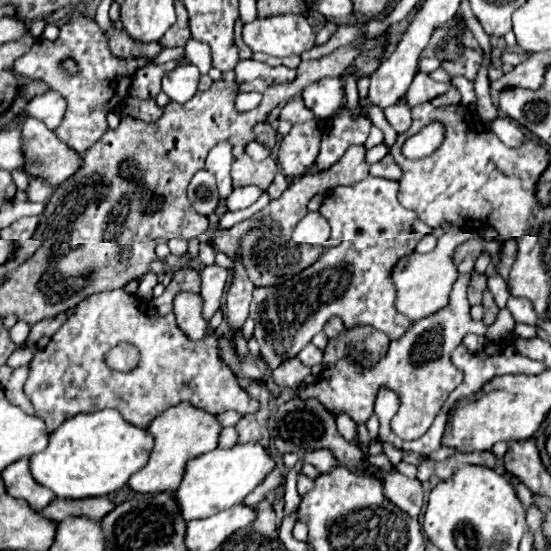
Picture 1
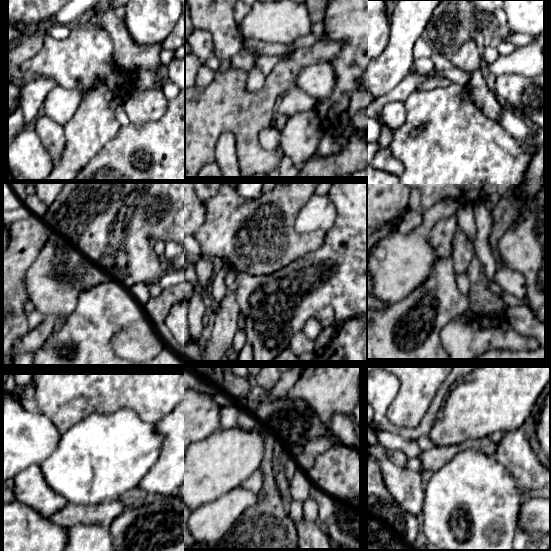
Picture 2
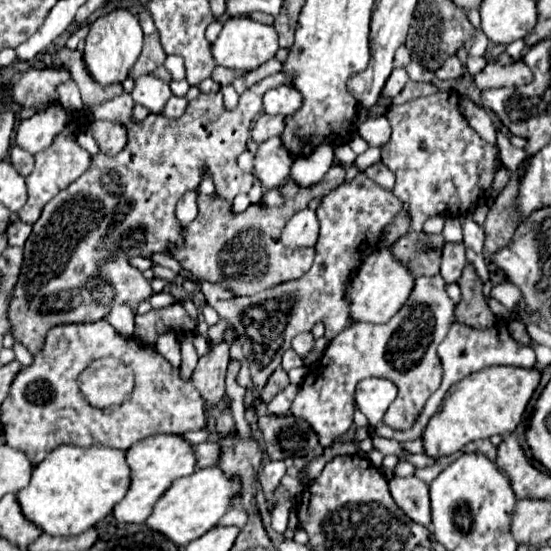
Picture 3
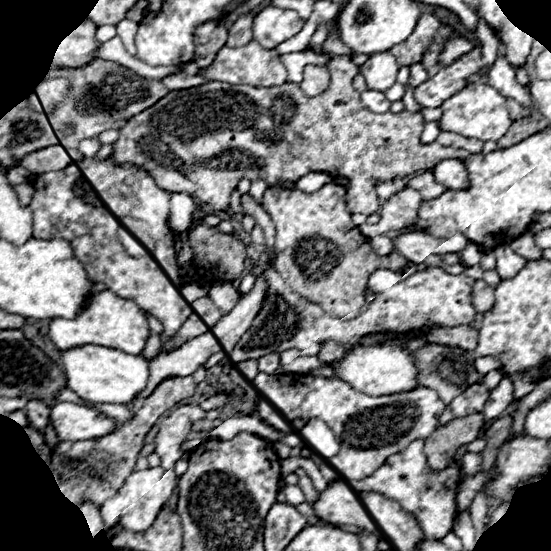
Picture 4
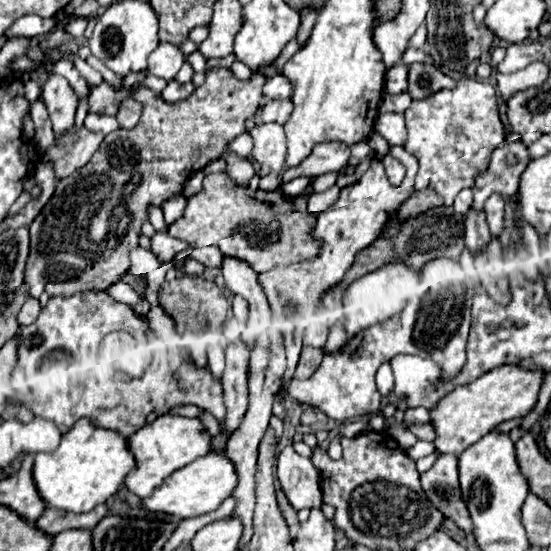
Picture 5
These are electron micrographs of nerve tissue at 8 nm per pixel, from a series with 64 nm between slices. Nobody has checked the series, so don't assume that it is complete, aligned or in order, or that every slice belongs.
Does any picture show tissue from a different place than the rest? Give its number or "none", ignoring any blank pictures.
none

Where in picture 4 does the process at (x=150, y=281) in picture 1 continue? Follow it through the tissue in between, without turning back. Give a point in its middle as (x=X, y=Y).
(x=181, y=209)

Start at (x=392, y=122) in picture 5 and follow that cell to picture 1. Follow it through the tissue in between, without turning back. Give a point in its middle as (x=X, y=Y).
(x=399, y=117)

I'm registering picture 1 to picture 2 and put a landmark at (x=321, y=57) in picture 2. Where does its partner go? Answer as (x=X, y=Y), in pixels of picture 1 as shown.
(x=319, y=71)

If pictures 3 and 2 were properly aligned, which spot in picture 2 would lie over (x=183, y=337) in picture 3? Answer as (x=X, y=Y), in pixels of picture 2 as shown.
(x=189, y=315)

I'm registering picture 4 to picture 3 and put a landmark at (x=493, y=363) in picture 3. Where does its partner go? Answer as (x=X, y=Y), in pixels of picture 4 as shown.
(x=414, y=506)

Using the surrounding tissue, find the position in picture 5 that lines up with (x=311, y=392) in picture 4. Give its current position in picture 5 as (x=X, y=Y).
(x=369, y=342)

